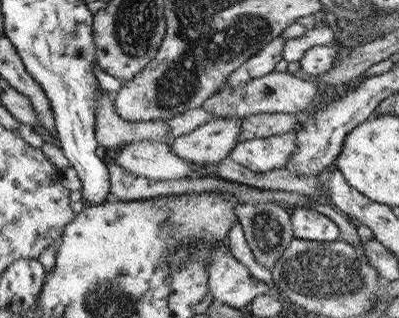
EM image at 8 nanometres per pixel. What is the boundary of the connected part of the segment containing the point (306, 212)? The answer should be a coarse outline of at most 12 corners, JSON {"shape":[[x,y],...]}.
{"shape":[[310,207],[290,211],[295,238],[339,239],[339,227]]}

